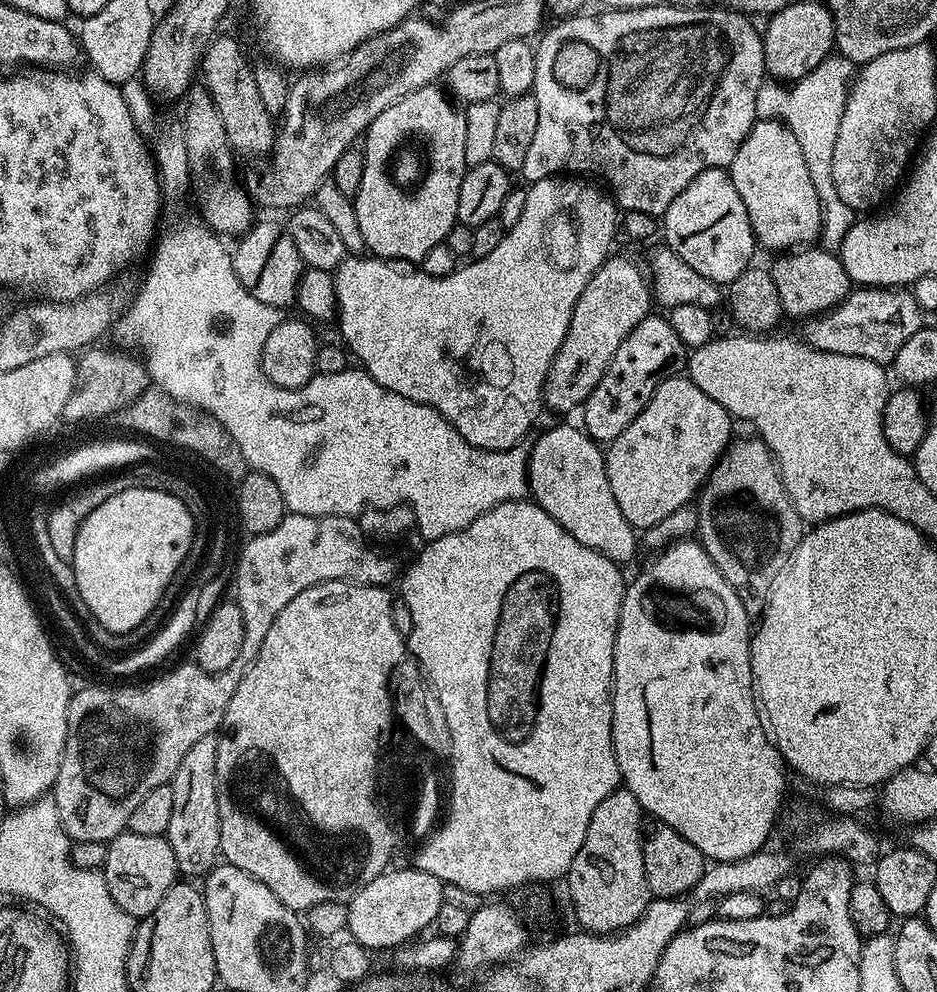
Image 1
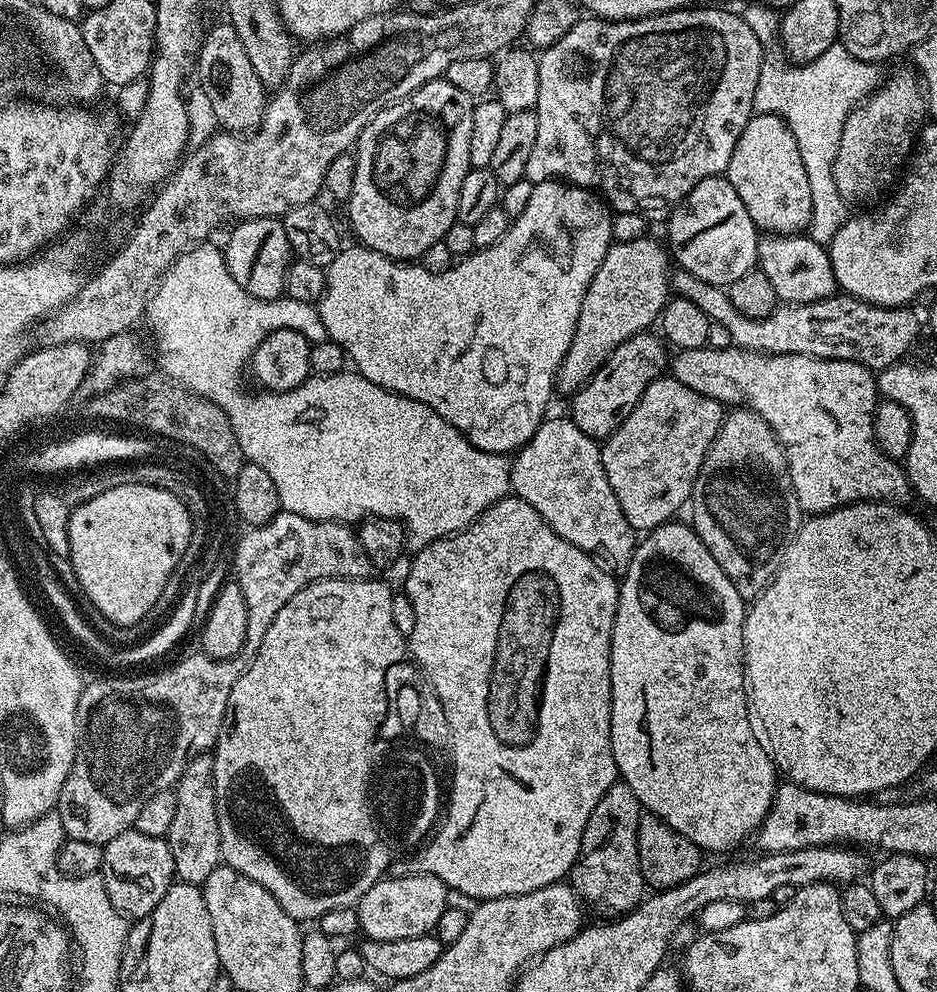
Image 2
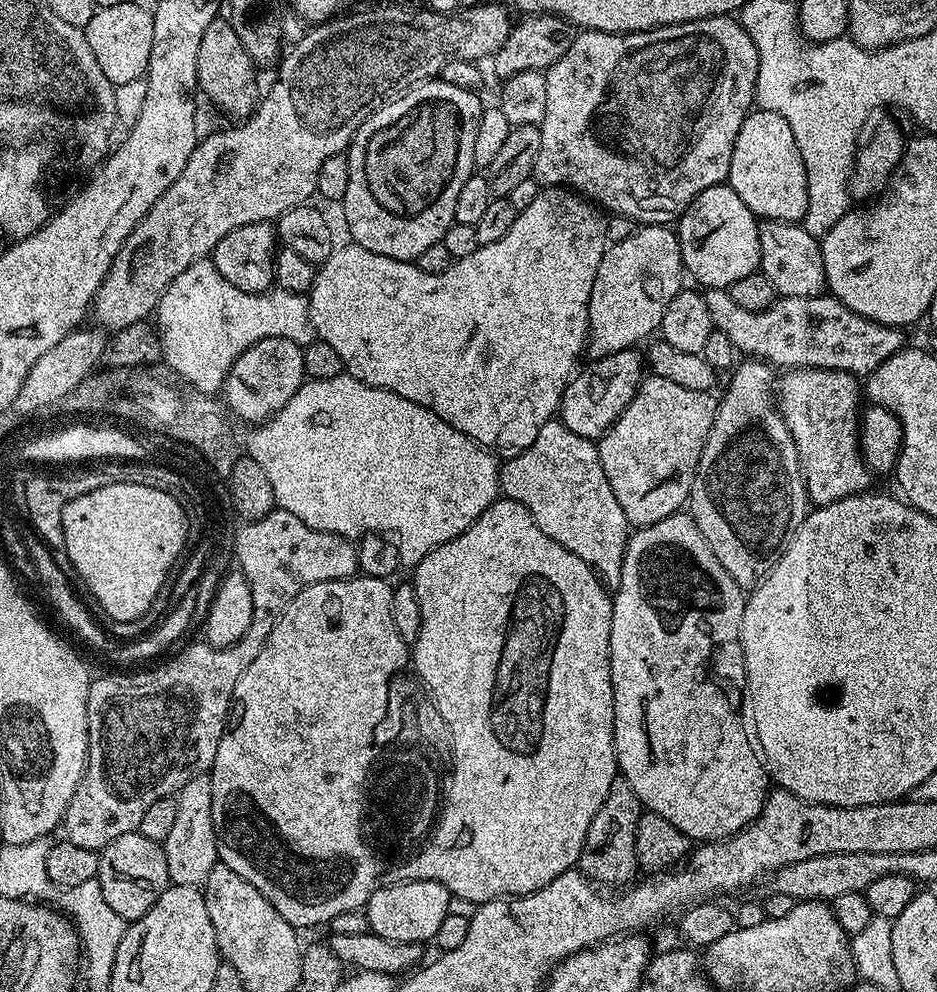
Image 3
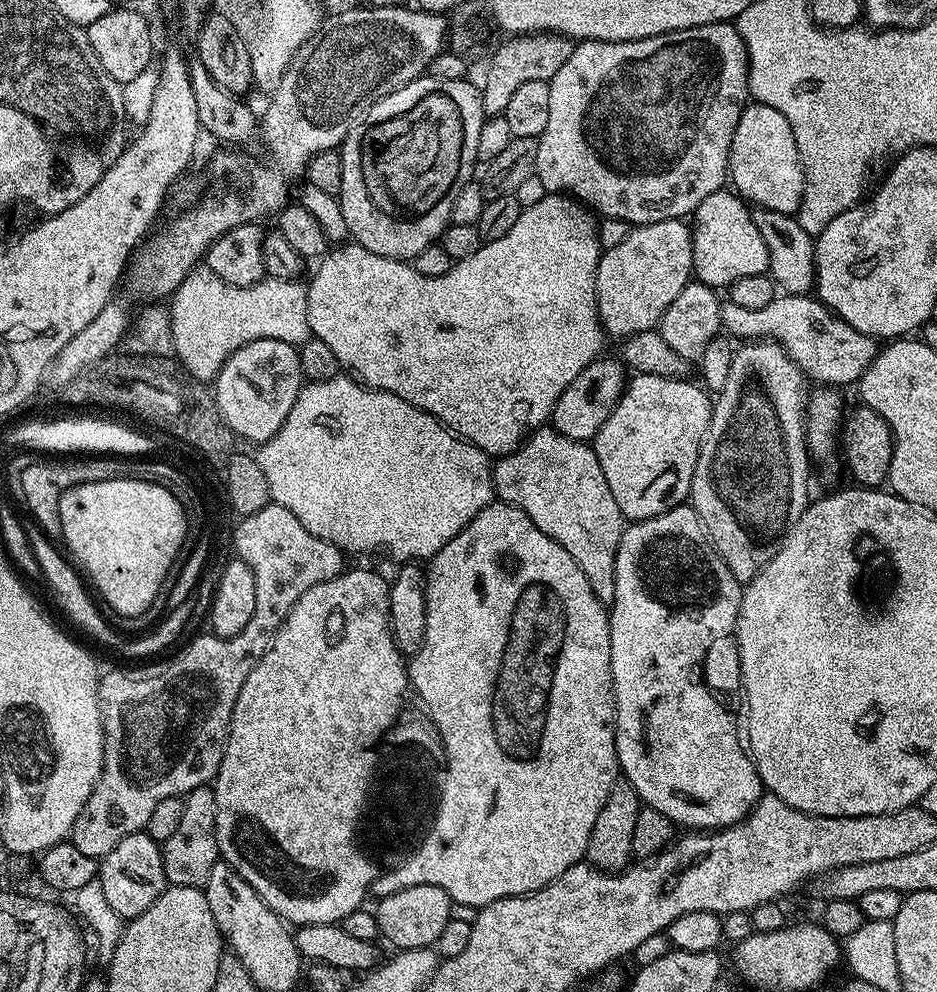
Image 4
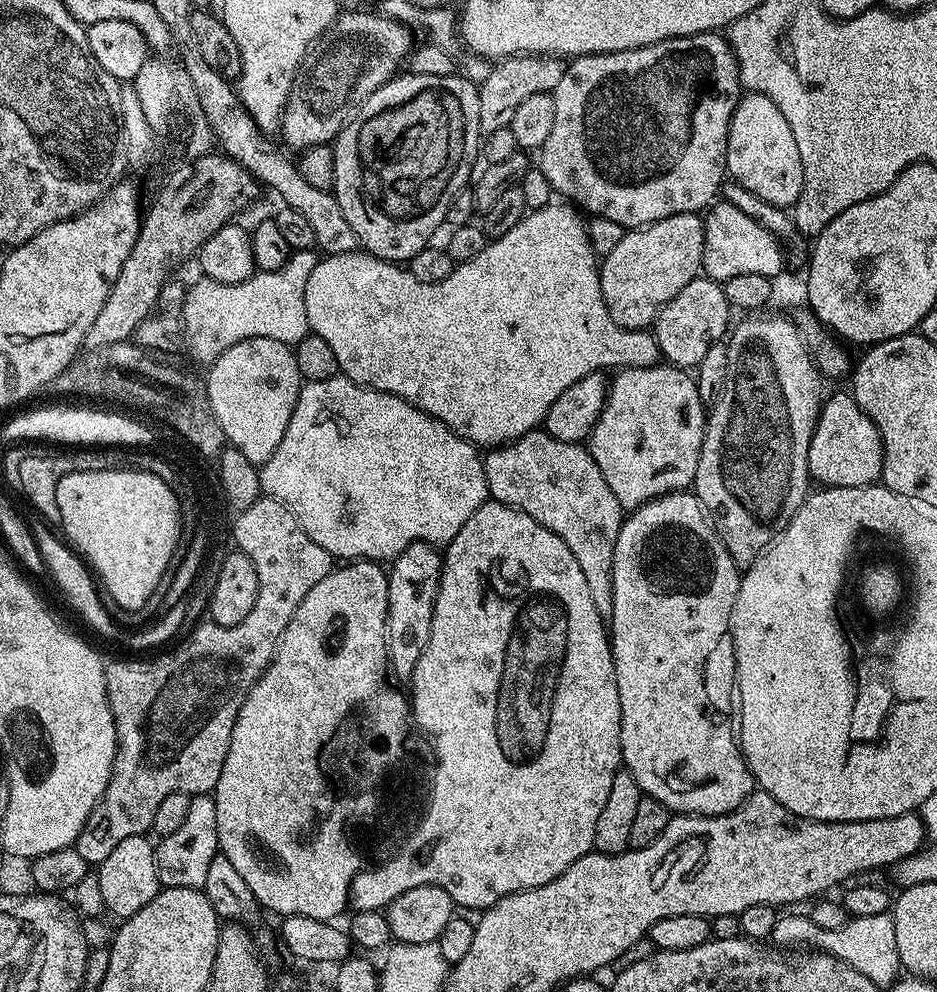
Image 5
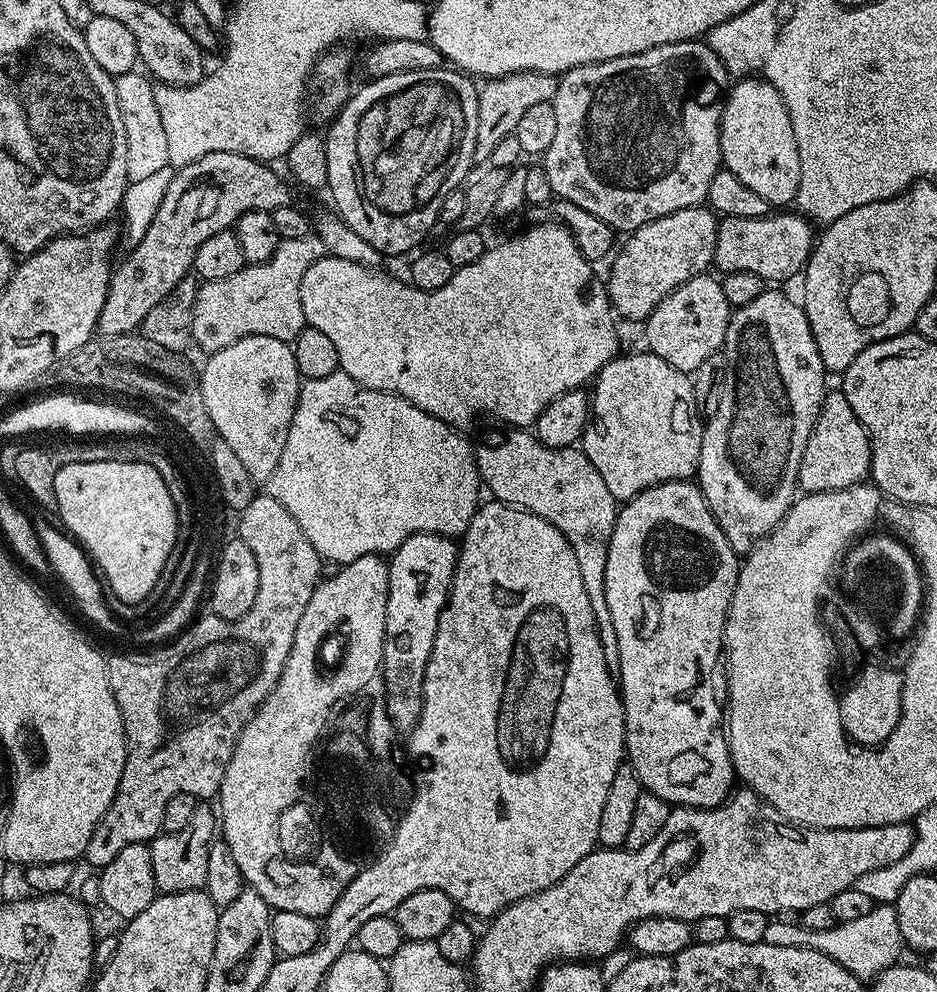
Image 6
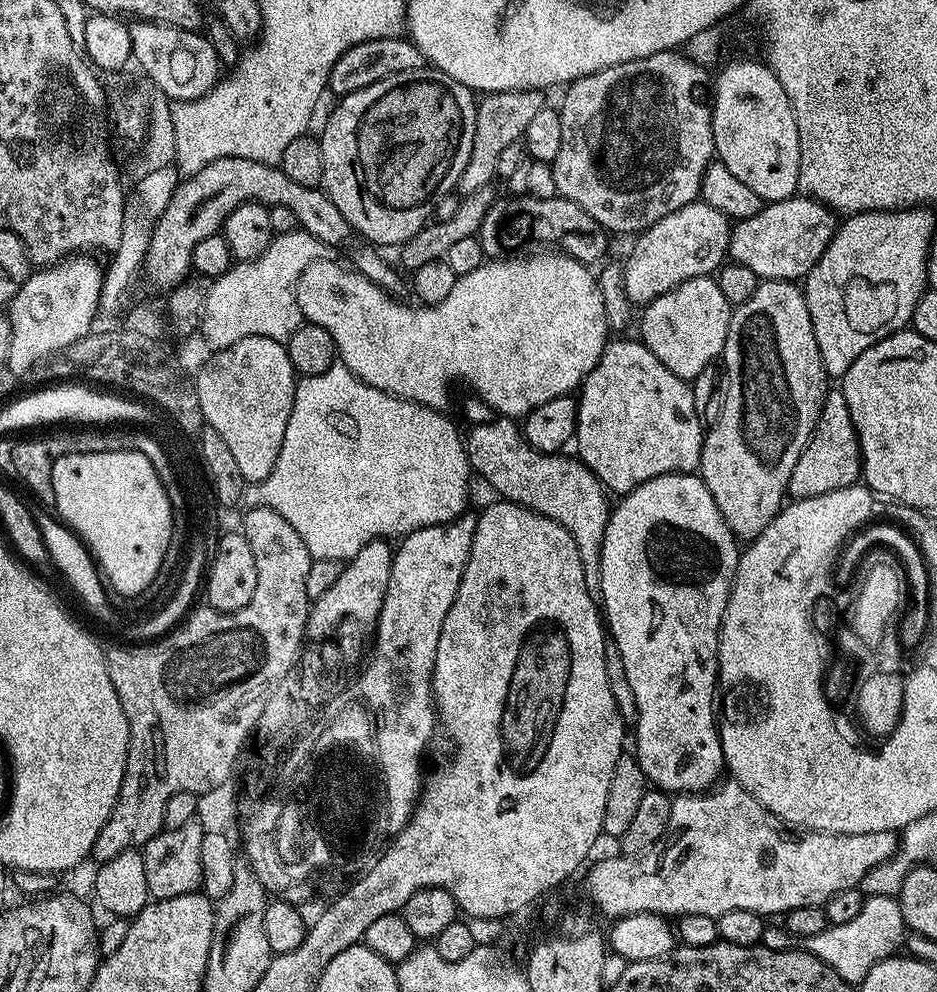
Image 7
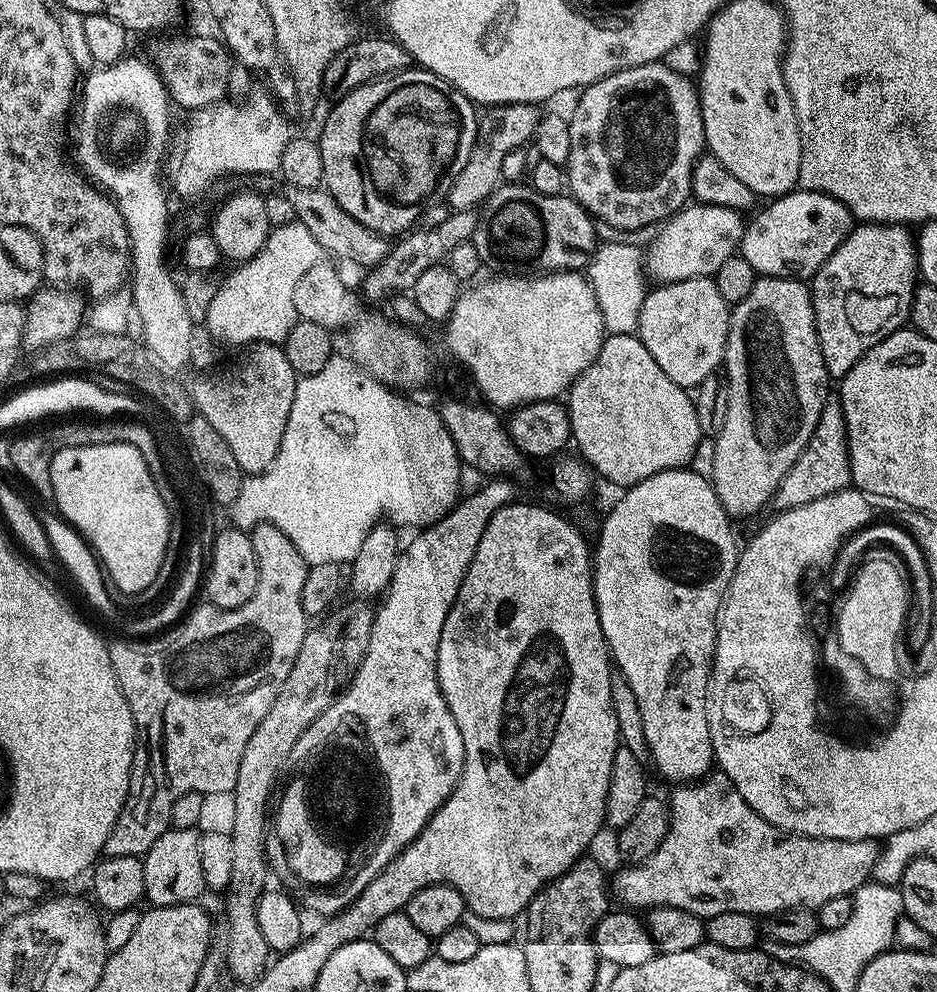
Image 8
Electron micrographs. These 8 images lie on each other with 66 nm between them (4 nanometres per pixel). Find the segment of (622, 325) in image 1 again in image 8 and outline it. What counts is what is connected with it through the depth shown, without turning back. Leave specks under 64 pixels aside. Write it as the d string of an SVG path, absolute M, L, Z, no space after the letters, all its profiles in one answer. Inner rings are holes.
M689 203L659 225L660 233L653 238L652 245L646 248L647 275L651 279L653 276L653 281L661 284L669 284L686 278L698 278L699 276L715 277L718 266L722 266L722 262L726 262L726 258L737 255L745 223L745 217L741 213L726 206Z

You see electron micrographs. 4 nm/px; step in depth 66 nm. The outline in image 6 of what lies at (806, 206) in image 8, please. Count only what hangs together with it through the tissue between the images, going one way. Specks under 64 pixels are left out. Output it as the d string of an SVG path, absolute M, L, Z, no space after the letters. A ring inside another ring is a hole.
M799 214L792 216L726 216L716 226L714 264L721 273L749 272L758 274L765 282L799 277L812 253L813 225Z

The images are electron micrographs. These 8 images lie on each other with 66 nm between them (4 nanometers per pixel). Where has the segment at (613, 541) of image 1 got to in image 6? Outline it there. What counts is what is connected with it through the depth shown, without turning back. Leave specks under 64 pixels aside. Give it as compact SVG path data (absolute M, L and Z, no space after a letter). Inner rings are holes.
M531 431L505 432L508 433L504 440L497 444L475 445L480 483L491 499L538 514L538 518L550 522L570 542L574 558L578 558L578 570L582 570L582 586L586 586L586 595L590 597L590 610L594 610L606 670L610 670L612 677L619 677L618 633L614 630L614 618L610 618L610 606L606 606L606 554L610 554L618 501L579 447L551 448Z

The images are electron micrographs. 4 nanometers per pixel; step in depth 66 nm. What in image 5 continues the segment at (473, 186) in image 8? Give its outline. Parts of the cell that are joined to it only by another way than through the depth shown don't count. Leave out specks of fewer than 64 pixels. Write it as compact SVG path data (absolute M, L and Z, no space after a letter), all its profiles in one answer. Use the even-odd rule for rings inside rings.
M510 56L493 63L478 84L478 122L481 133L502 130L511 125L514 110L534 94L555 92L558 82L562 82L565 61L558 56Z

